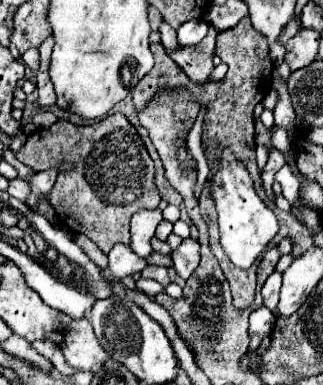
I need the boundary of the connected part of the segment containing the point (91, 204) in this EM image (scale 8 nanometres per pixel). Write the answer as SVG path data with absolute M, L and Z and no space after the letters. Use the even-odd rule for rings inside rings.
M124 113L106 115L94 125L74 125L68 119L58 119L48 129L36 129L16 157L34 171L58 169L58 179L50 191L50 203L54 205L60 223L72 233L88 235L104 253L108 253L116 243L130 243L130 219L136 211L158 207L160 203L160 193L154 183L154 161L148 155L136 127L126 119ZM66 161L74 165L72 171L60 171L60 163Z

